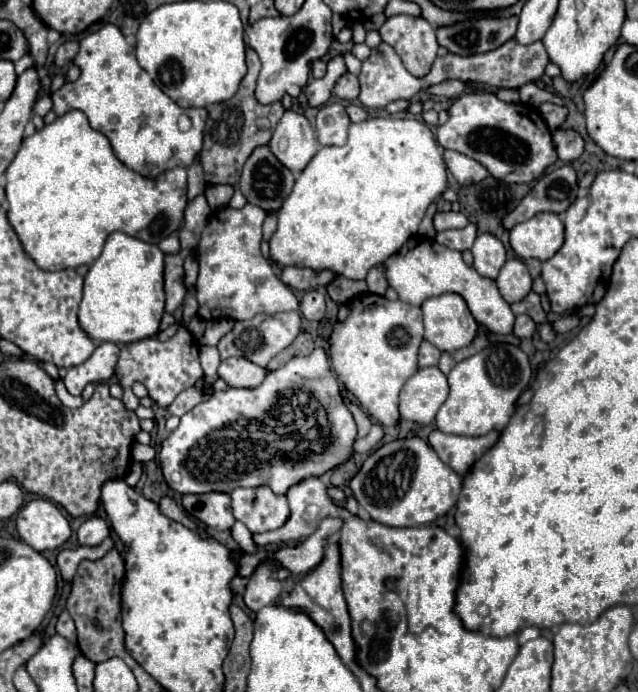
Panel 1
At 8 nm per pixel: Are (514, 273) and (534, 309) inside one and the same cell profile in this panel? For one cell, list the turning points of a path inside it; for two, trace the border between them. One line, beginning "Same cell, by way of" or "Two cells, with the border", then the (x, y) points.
Two cells, with the border (512, 306), (515, 305), (515, 303), (524, 300), (524, 298), (526, 298), (526, 296), (528, 296), (528, 294), (532, 291)

